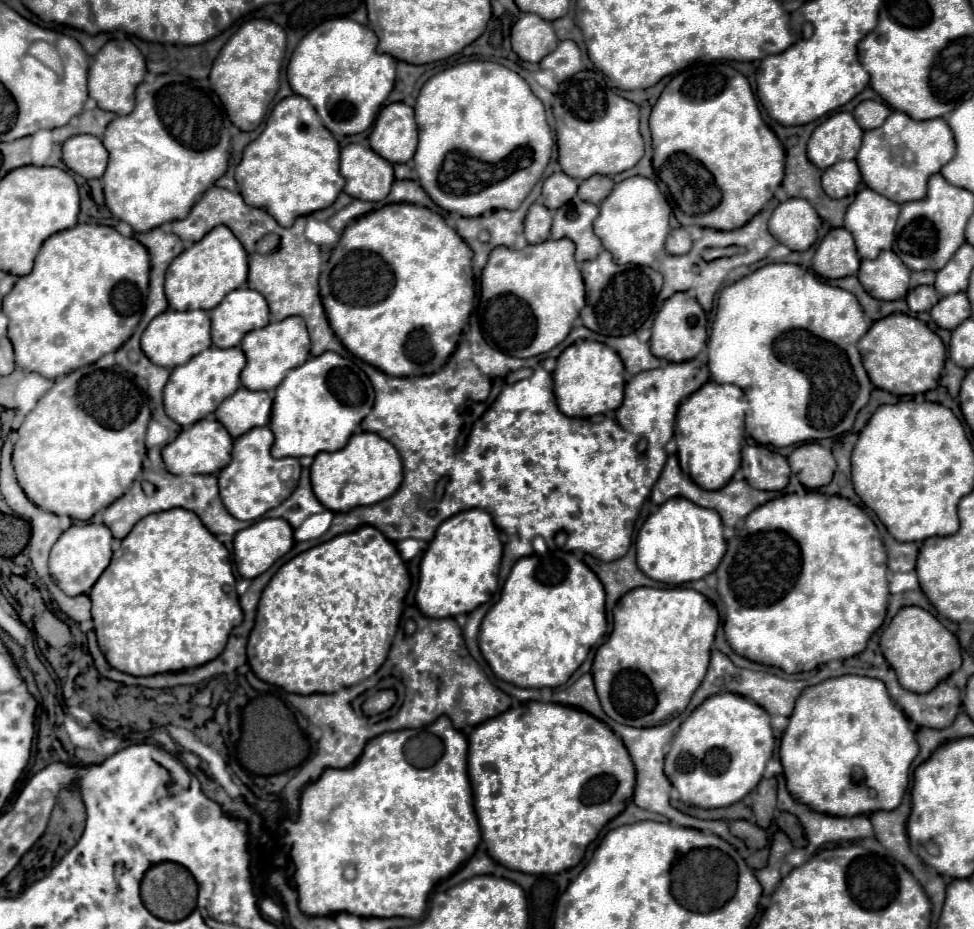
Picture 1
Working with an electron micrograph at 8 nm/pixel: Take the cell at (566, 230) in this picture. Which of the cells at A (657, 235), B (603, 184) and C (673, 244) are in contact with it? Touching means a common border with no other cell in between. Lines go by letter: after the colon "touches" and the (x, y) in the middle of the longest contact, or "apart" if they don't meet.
A: touches (594, 230)
B: touches (586, 201)
C: apart

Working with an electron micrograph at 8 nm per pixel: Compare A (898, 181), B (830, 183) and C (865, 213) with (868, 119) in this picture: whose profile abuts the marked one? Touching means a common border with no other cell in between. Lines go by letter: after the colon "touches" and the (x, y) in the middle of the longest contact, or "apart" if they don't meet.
A: touches (880, 124)
B: apart
C: apart

